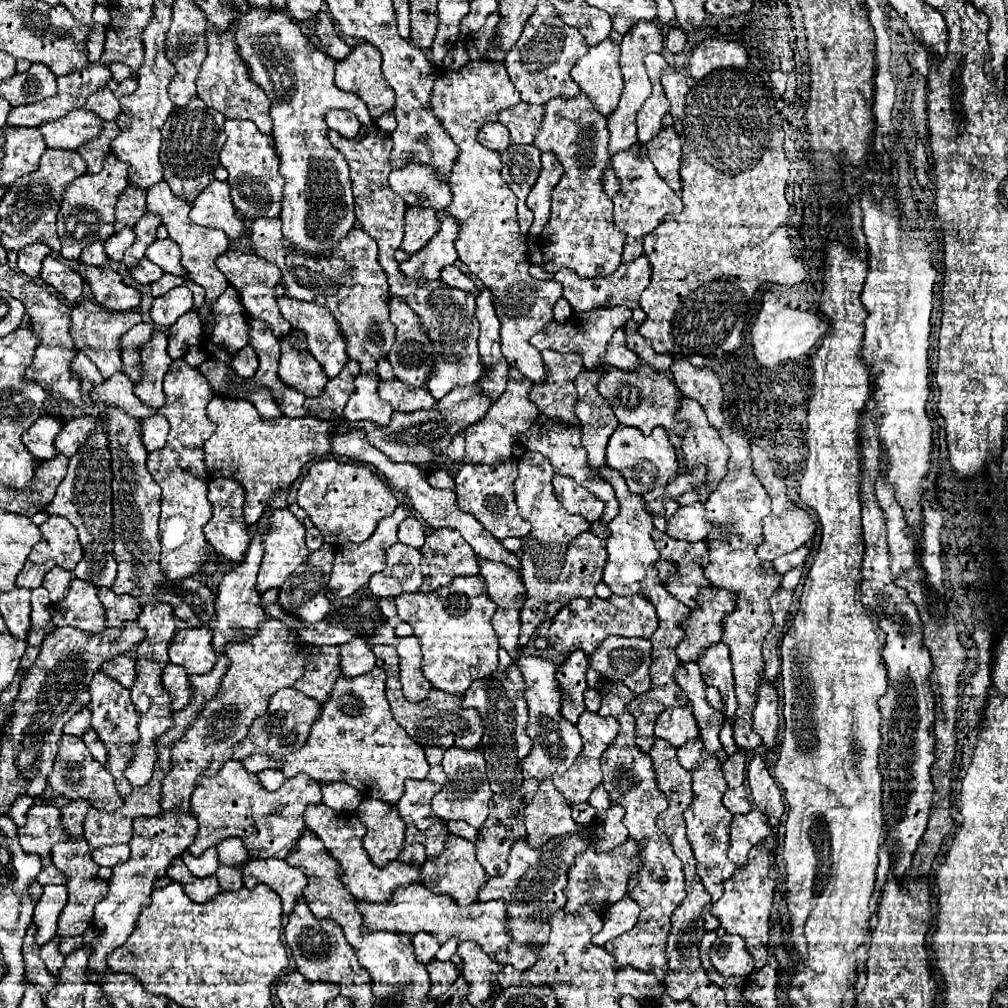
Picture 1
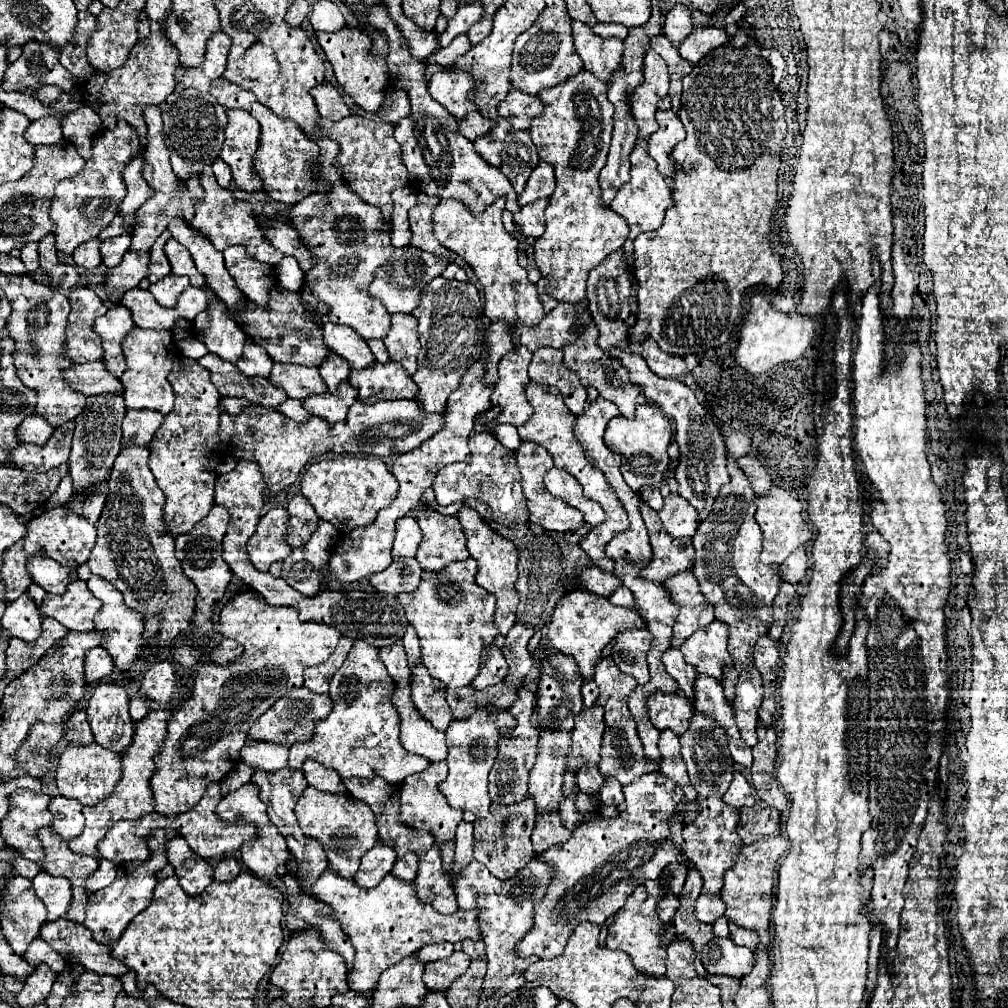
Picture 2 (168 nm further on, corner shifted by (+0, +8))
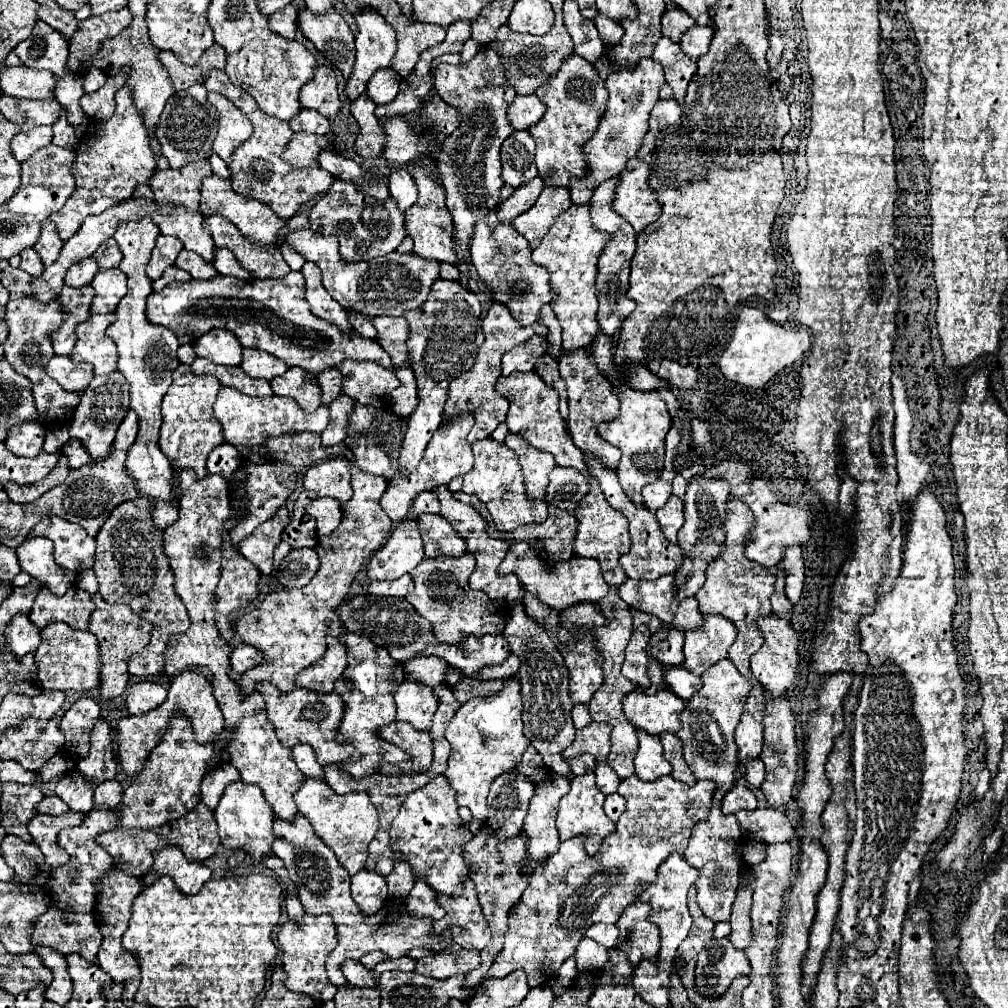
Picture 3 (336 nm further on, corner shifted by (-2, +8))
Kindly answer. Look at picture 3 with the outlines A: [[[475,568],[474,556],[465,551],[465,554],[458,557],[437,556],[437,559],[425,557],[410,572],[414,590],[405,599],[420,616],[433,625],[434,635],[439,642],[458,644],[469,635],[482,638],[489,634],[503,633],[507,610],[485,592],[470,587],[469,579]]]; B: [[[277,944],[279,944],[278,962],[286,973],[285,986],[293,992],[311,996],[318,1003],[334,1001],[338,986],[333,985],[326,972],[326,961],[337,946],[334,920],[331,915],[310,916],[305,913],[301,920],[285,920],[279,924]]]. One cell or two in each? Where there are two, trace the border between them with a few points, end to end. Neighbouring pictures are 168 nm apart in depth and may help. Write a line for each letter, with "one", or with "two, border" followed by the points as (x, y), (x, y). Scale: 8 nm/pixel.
A: one
B: one

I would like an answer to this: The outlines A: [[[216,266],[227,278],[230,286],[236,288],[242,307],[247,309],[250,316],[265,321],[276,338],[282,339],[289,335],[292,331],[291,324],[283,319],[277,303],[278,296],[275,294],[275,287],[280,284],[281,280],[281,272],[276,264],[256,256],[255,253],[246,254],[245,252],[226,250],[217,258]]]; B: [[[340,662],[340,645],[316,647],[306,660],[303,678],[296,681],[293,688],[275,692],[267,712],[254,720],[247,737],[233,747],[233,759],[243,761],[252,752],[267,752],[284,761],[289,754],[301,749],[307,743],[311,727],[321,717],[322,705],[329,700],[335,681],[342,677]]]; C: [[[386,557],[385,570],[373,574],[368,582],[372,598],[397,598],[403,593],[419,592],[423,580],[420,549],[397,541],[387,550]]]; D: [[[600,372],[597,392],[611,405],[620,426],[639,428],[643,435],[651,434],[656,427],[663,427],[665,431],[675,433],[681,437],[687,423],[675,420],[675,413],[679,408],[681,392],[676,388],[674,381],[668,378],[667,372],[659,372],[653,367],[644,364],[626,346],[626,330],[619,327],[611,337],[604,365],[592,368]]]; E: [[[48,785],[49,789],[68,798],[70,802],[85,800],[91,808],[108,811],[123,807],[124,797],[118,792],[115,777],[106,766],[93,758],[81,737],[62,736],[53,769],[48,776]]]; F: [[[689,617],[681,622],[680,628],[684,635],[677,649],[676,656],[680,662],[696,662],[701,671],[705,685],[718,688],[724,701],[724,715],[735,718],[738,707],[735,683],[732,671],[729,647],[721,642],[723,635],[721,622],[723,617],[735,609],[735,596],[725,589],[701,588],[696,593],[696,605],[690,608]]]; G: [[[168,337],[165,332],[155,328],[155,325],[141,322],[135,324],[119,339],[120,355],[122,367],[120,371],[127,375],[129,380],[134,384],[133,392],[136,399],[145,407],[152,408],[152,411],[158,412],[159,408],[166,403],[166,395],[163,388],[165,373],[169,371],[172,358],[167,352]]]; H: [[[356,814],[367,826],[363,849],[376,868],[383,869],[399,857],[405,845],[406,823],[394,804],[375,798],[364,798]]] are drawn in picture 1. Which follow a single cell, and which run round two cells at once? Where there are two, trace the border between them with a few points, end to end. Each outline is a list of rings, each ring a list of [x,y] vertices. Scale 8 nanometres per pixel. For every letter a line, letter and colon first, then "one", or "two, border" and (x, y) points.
A: one
B: two, border (294, 687), (308, 695), (322, 704)
C: one
D: two, border (641, 362), (635, 368), (625, 370), (603, 365)
E: one
F: two, border (720, 641), (705, 647), (698, 654), (696, 661)
G: two, border (155, 328), (150, 338), (139, 348), (142, 376), (134, 384)
H: one

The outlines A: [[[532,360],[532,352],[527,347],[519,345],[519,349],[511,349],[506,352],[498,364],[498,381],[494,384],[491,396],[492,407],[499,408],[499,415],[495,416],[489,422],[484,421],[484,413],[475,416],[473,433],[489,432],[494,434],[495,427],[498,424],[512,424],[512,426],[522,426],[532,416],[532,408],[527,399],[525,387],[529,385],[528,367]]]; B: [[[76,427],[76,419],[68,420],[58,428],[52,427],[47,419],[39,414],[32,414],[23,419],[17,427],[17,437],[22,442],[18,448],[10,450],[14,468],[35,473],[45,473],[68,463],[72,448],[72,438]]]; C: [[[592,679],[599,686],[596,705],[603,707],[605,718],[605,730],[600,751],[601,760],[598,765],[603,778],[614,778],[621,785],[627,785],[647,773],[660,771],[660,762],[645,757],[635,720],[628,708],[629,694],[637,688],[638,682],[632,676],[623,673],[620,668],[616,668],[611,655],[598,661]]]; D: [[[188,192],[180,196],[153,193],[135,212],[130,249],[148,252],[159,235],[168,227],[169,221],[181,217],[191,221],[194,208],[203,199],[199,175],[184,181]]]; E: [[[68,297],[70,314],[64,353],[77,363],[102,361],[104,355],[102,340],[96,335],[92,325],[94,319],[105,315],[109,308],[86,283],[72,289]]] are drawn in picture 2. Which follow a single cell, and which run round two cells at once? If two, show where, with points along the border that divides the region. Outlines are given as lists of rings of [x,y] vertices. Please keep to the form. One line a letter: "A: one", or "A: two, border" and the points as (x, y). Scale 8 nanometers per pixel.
A: one
B: two, border (54, 428), (48, 439), (40, 445), (28, 442), (22, 443)
C: one
D: one
E: one

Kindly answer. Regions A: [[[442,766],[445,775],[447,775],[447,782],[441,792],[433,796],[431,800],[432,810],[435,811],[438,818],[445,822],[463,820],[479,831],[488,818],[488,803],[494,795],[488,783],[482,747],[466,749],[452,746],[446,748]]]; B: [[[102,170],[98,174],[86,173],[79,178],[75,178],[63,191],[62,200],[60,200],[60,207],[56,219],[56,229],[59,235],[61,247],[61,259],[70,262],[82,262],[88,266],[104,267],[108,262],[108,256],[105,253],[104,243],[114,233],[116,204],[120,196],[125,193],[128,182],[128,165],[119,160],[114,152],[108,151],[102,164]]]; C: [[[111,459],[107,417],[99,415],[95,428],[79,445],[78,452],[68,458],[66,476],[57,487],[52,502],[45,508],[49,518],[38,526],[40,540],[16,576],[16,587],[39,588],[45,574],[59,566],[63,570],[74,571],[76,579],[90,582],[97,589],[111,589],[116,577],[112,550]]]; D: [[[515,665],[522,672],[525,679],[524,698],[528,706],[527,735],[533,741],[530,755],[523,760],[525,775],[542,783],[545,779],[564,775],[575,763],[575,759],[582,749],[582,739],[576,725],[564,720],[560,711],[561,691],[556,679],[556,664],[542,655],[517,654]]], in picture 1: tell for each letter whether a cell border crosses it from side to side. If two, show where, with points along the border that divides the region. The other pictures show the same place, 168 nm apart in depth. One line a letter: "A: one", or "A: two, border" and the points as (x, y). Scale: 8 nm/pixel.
A: one
B: two, border (103, 243), (100, 240), (89, 243), (80, 252), (79, 261)
C: two, border (49, 515), (62, 515), (76, 530), (82, 547), (82, 557), (73, 568), (74, 570)
D: one

